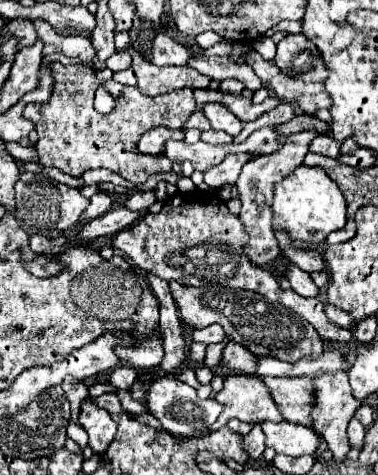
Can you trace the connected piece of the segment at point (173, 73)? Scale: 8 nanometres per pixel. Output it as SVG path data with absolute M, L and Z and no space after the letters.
M126 49L132 55L132 69L138 79L138 89L144 95L156 97L174 89L192 87L192 89L206 89L210 79L206 75L198 75L192 67L158 67L154 63L144 61L138 51Z

